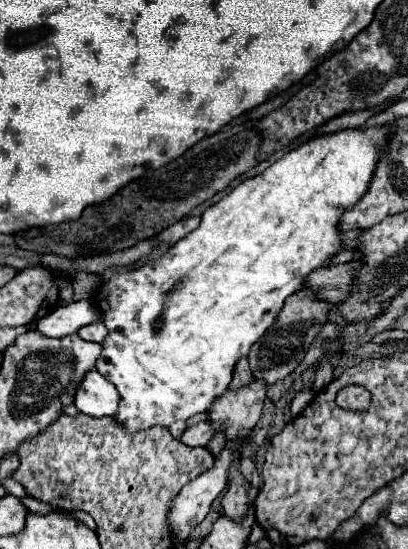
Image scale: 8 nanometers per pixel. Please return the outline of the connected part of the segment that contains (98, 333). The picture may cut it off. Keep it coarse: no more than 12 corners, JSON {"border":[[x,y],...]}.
{"border":[[101,323],[81,327],[77,335],[85,341],[101,343],[107,327]]}

